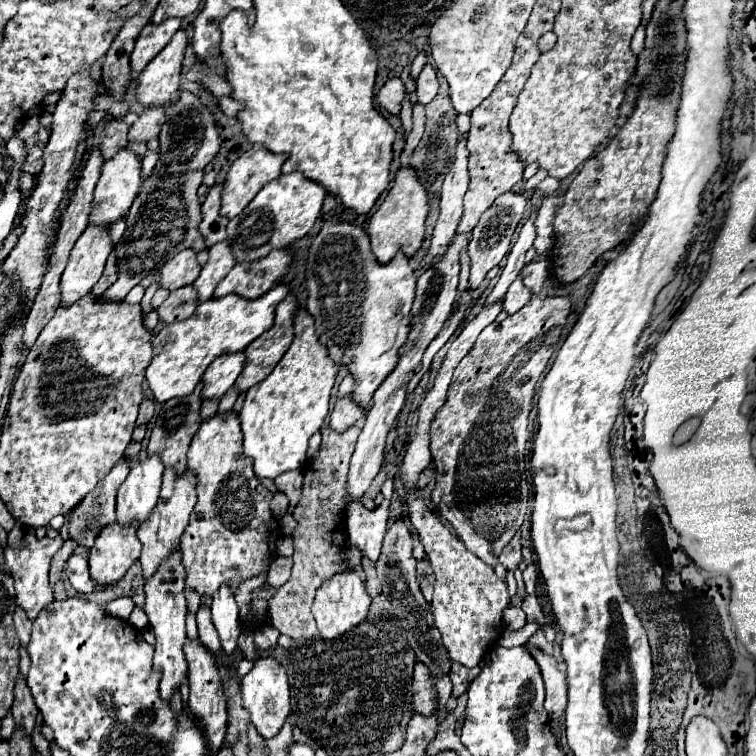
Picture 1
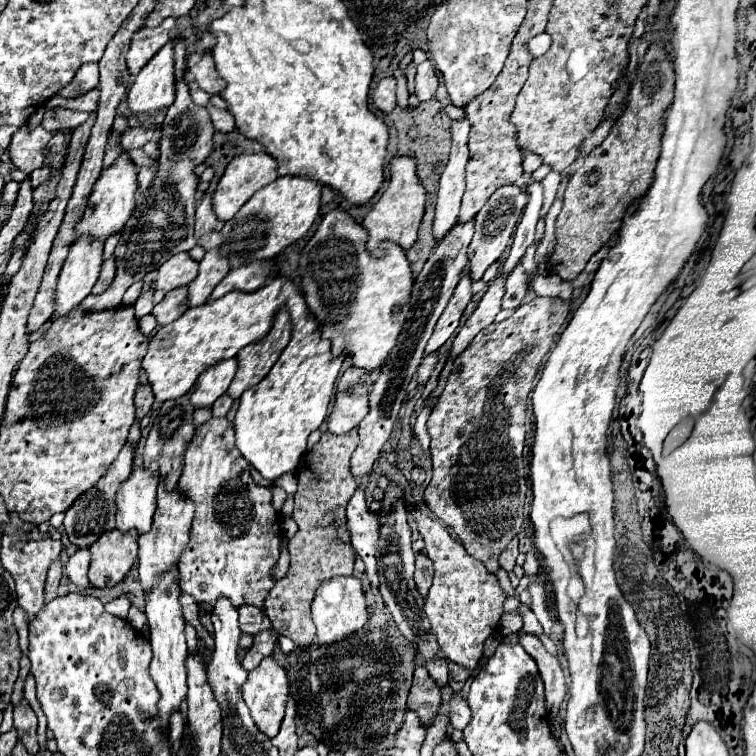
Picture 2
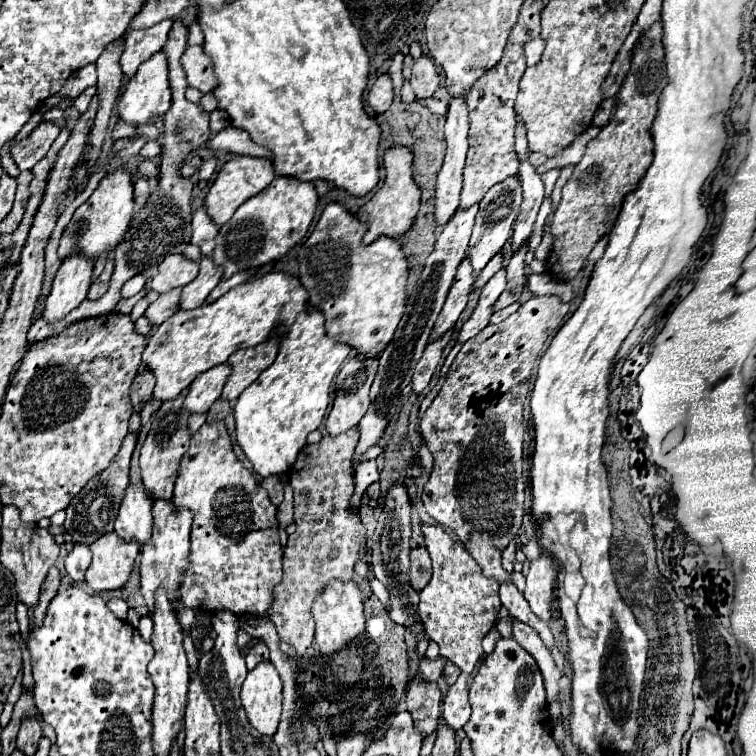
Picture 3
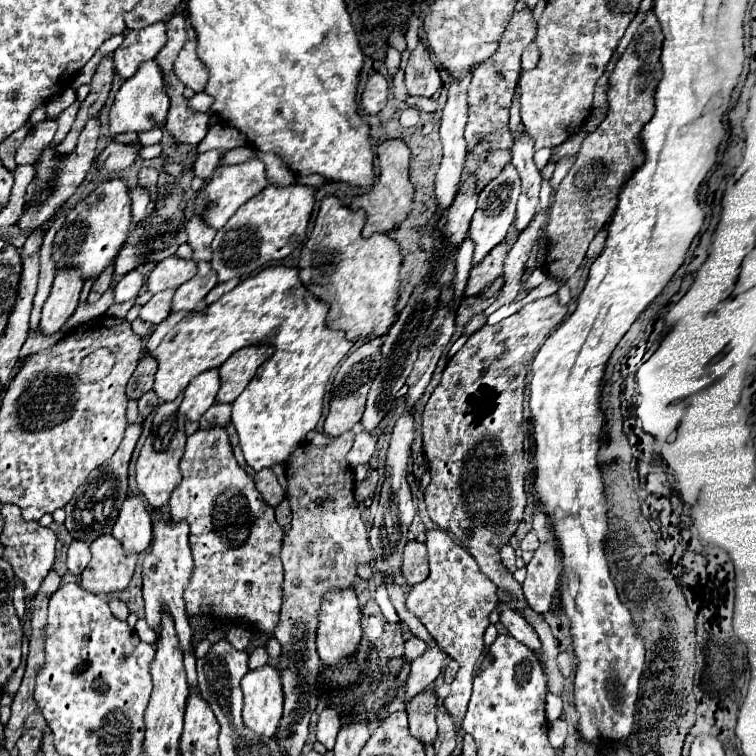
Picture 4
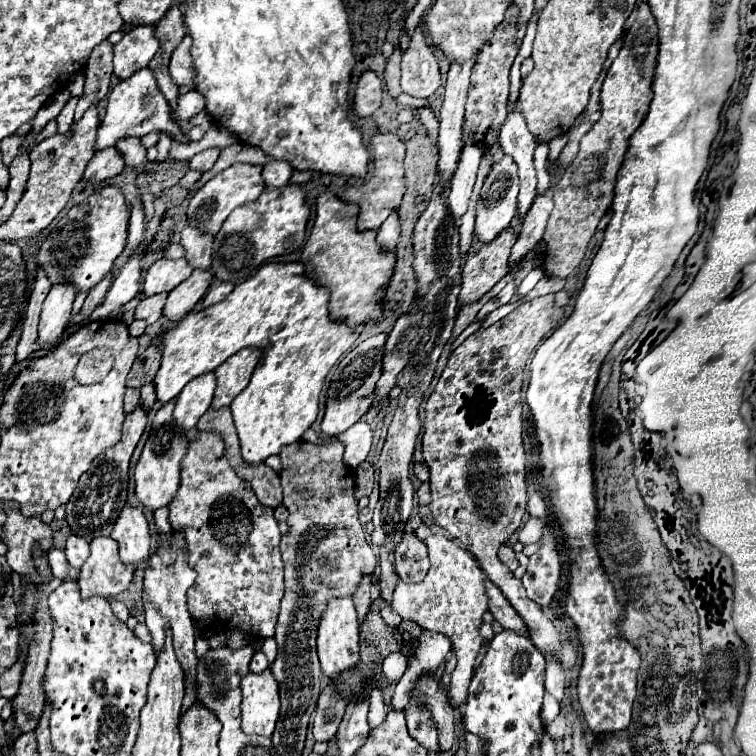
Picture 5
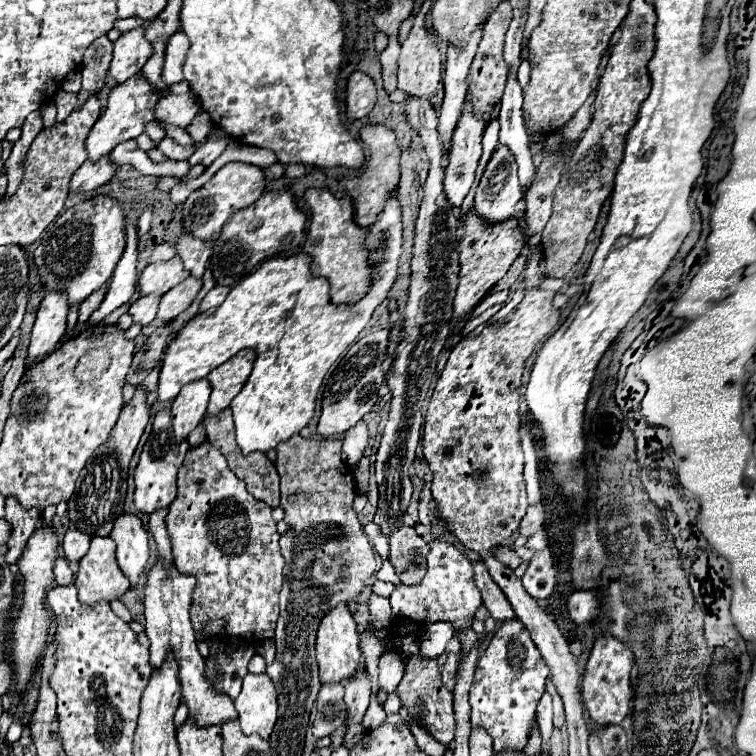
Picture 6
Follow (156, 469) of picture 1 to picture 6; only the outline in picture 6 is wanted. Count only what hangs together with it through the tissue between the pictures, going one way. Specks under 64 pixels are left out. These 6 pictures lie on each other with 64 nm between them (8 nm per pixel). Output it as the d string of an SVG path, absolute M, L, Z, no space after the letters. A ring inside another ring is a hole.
M122 514L114 522L110 538L116 542L116 560L124 576L128 576L130 586L138 586L138 578L144 574L148 564L148 534L142 522L134 514Z

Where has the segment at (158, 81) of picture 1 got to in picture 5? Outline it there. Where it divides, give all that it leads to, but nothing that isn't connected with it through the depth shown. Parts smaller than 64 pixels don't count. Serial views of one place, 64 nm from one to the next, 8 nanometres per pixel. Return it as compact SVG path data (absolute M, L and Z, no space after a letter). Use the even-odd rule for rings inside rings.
M144 68L144 70L136 72L134 76L130 76L128 80L120 82L118 86L112 88L112 92L108 96L106 116L100 122L98 132L96 132L94 150L100 152L104 148L116 146L116 142L122 140L122 138L128 138L128 136L144 136L144 134L156 132L156 130L170 134L178 142L184 142L184 144L190 142L188 136L184 136L182 128L176 126L176 122L172 120L170 106L168 106L166 98L160 94L160 90L156 86L156 80L154 80L154 74L148 68Z

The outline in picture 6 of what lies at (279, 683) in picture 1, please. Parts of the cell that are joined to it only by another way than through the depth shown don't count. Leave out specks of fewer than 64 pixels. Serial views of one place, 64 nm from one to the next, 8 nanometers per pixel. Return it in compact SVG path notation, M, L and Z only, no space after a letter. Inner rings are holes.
M246 674L242 692L234 700L234 706L240 716L240 726L244 734L258 734L268 740L276 718L276 690L272 680L266 674Z

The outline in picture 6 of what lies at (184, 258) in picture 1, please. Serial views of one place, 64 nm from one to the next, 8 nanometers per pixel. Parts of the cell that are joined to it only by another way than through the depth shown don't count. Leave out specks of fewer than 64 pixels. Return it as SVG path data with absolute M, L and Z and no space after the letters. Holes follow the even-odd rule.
M178 256L166 262L148 264L138 278L138 292L144 294L166 294L170 288L184 282L190 274L184 270L182 260Z

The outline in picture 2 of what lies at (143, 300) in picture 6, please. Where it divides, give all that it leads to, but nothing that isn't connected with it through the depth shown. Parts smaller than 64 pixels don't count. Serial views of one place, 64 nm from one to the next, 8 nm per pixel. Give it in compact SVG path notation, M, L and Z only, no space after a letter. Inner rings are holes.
M174 288L172 292L168 292L164 296L162 302L154 304L152 316L156 318L158 326L164 326L164 324L170 324L172 320L176 320L186 308L188 308L188 304L186 304L186 288Z

